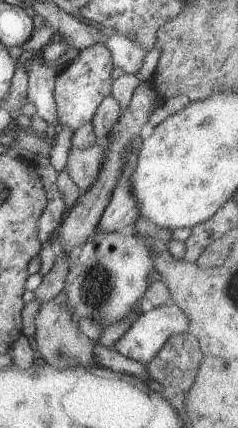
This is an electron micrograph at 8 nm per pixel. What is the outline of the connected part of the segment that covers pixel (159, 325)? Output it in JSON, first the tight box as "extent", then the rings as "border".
{"extent":[114,304,189,365],"border":[[[175,304],[162,305],[149,311],[144,311],[130,325],[130,328],[115,342],[114,350],[126,358],[141,362],[146,365],[152,360],[156,353],[163,347],[163,344],[177,334],[184,334],[188,331],[189,320]]]}

